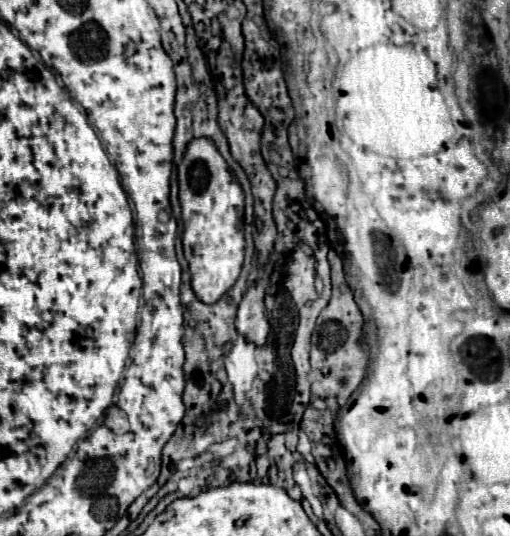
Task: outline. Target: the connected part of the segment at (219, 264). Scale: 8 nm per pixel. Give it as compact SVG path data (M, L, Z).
M194 139L190 141L182 163L178 165L178 185L180 185L180 205L182 205L182 221L184 221L184 257L190 265L192 275L192 289L196 297L210 305L216 303L224 293L232 289L236 279L240 277L242 261L244 261L244 231L242 231L242 215L244 215L244 193L240 183L230 169L218 149L208 139Z

